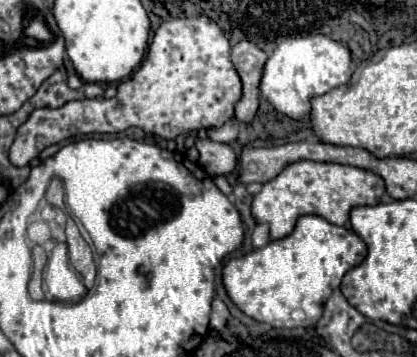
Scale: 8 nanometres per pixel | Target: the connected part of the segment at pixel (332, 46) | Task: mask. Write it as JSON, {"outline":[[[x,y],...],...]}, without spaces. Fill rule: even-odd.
{"outline":[[[323,34],[285,38],[263,66],[259,90],[275,110],[287,114],[289,118],[307,118],[305,112],[309,112],[309,100],[329,92],[331,88],[337,88],[337,84],[345,84],[345,80],[349,80],[349,72],[351,54],[347,46]]]}

